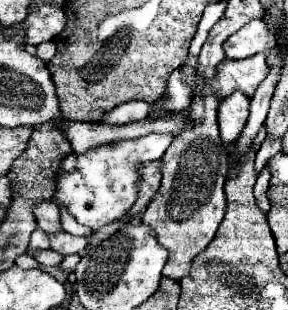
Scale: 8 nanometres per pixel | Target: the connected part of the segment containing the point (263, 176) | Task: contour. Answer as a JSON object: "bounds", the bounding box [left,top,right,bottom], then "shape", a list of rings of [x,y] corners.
{"bounds":[253,168,269,214],"shape":[[[263,168],[259,172],[259,178],[255,182],[255,188],[253,188],[253,194],[255,194],[255,200],[257,200],[257,206],[267,214],[269,212],[269,200],[267,200],[267,184],[269,184],[269,170]]]}

